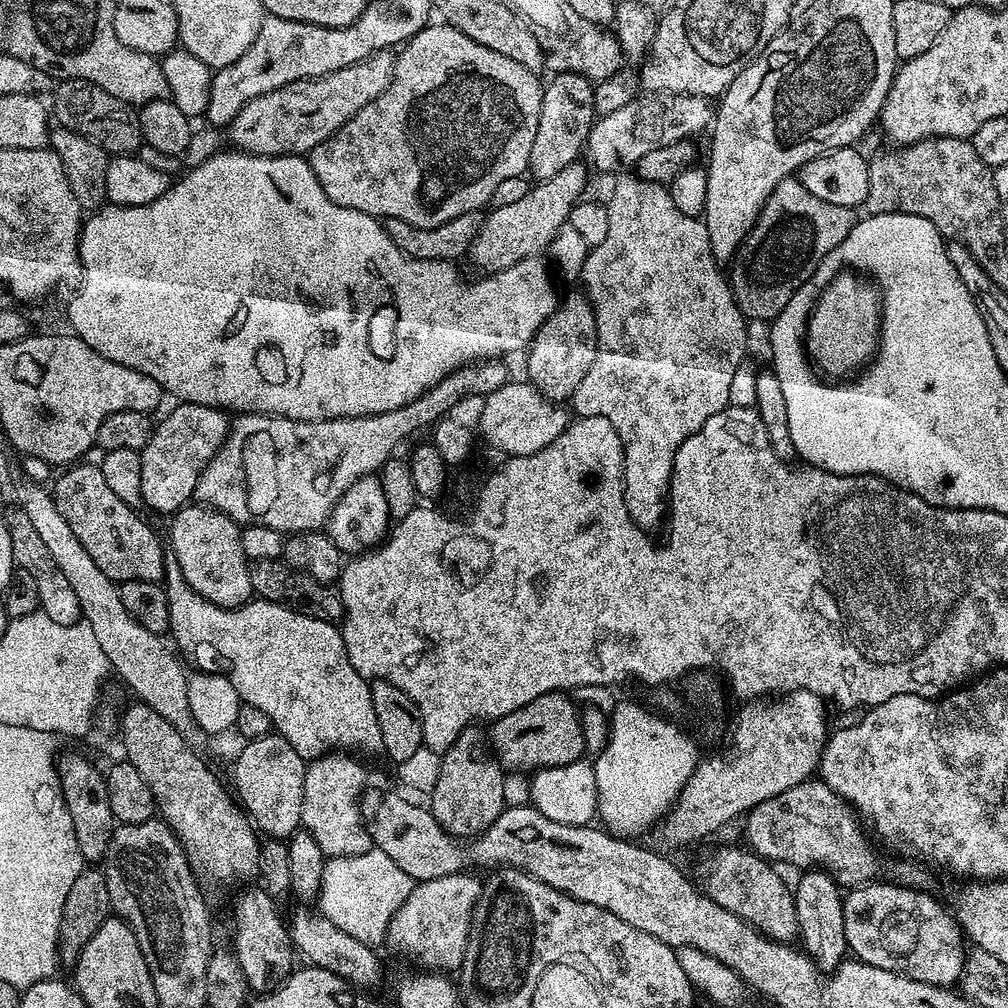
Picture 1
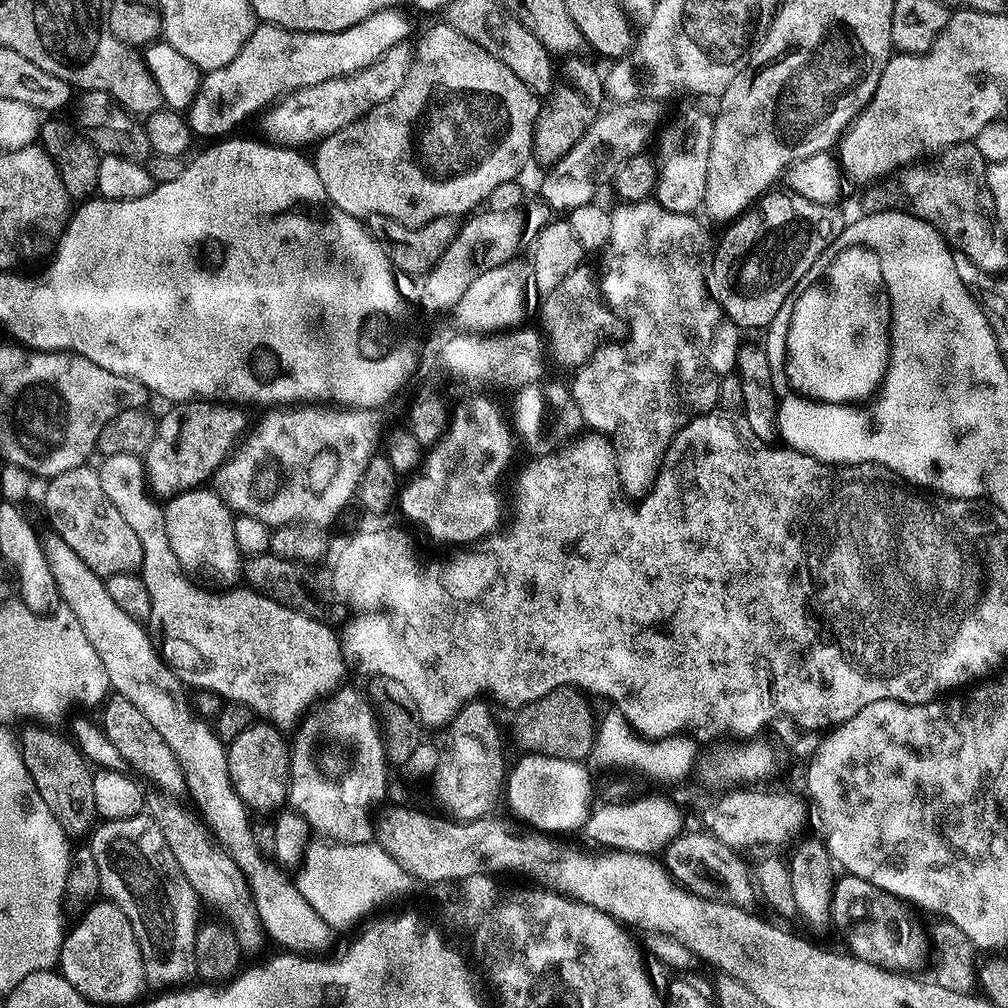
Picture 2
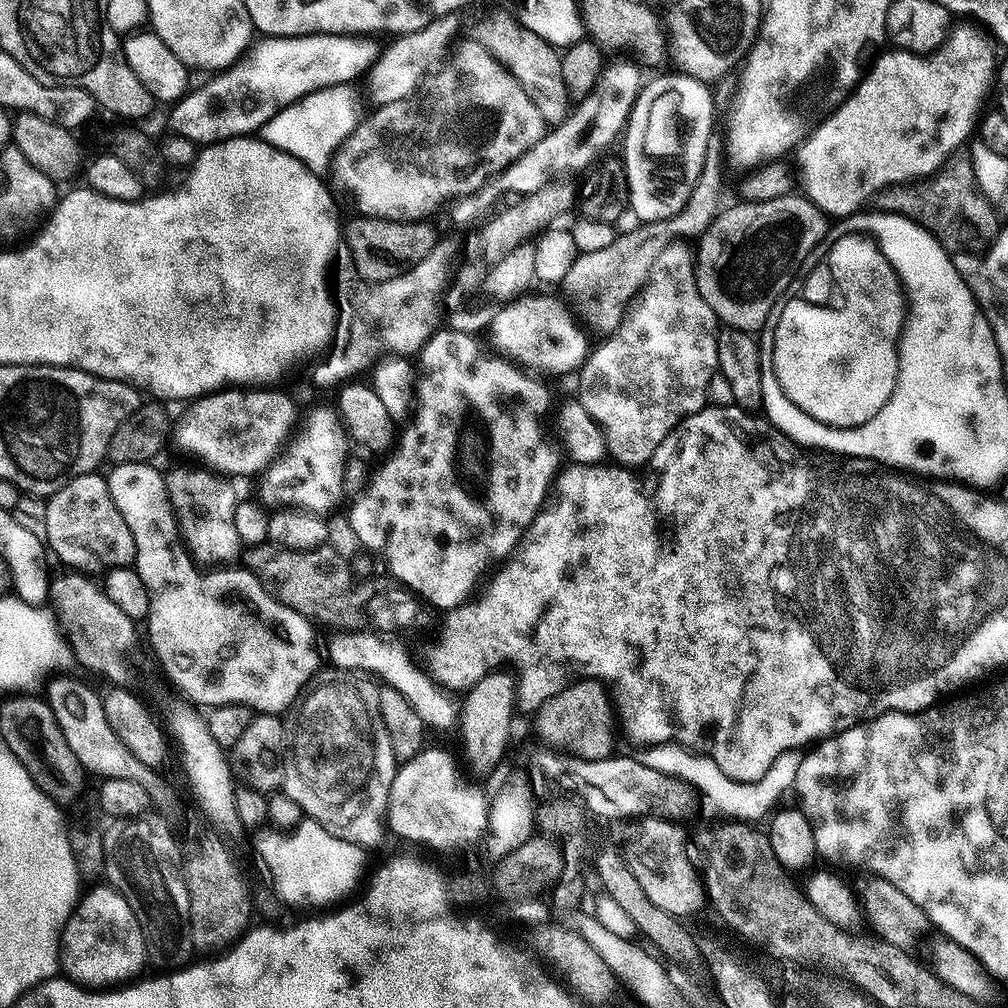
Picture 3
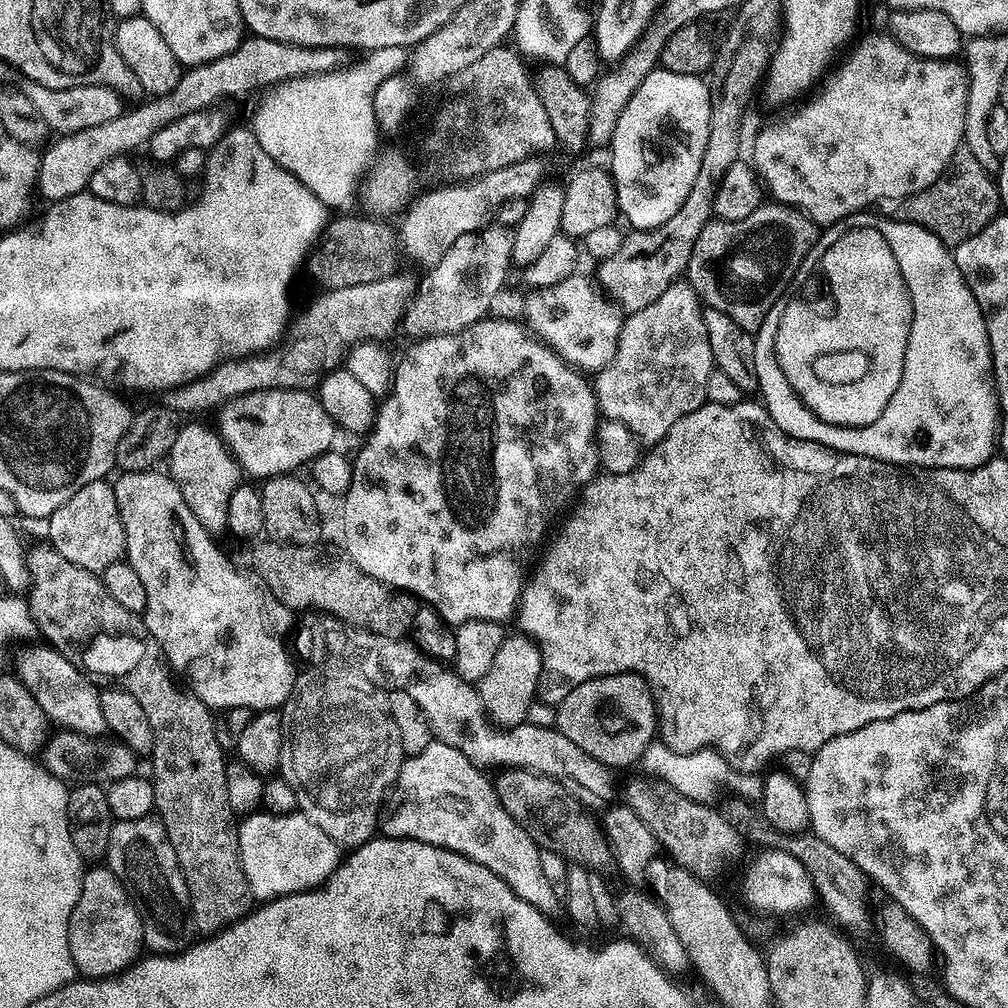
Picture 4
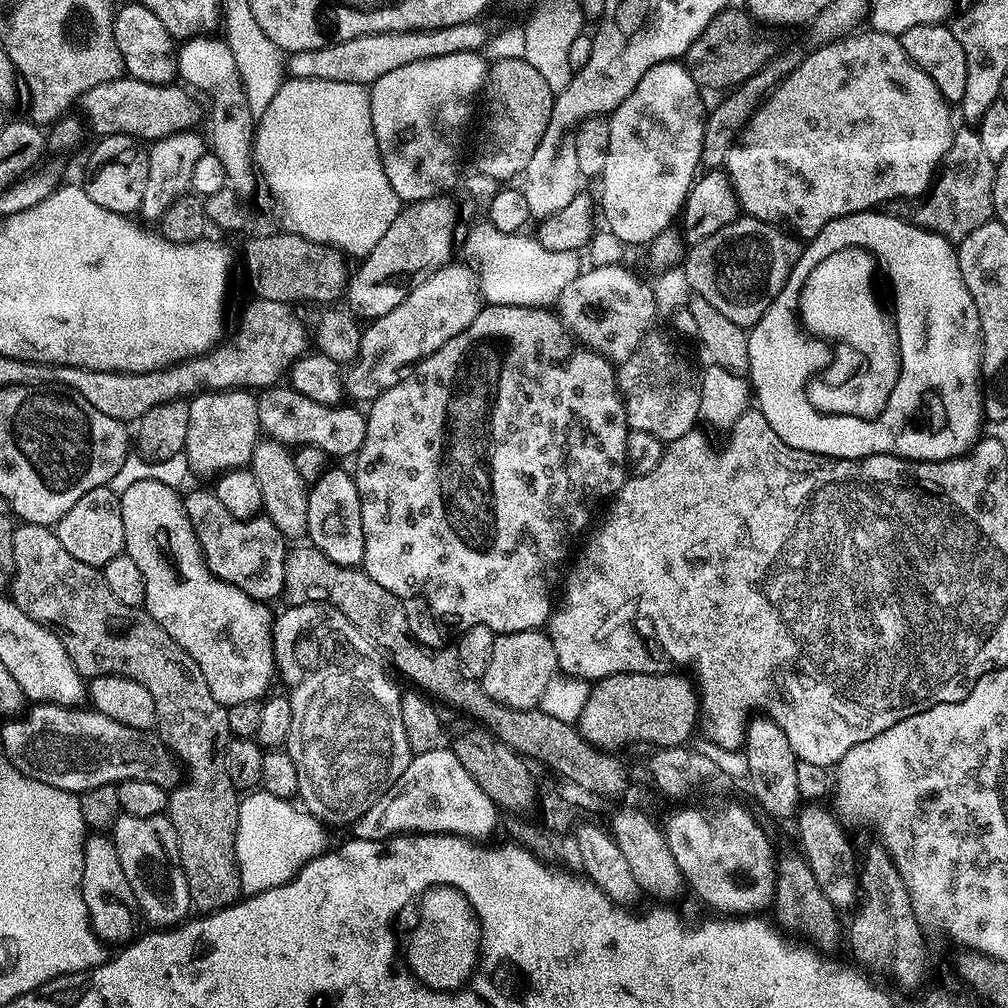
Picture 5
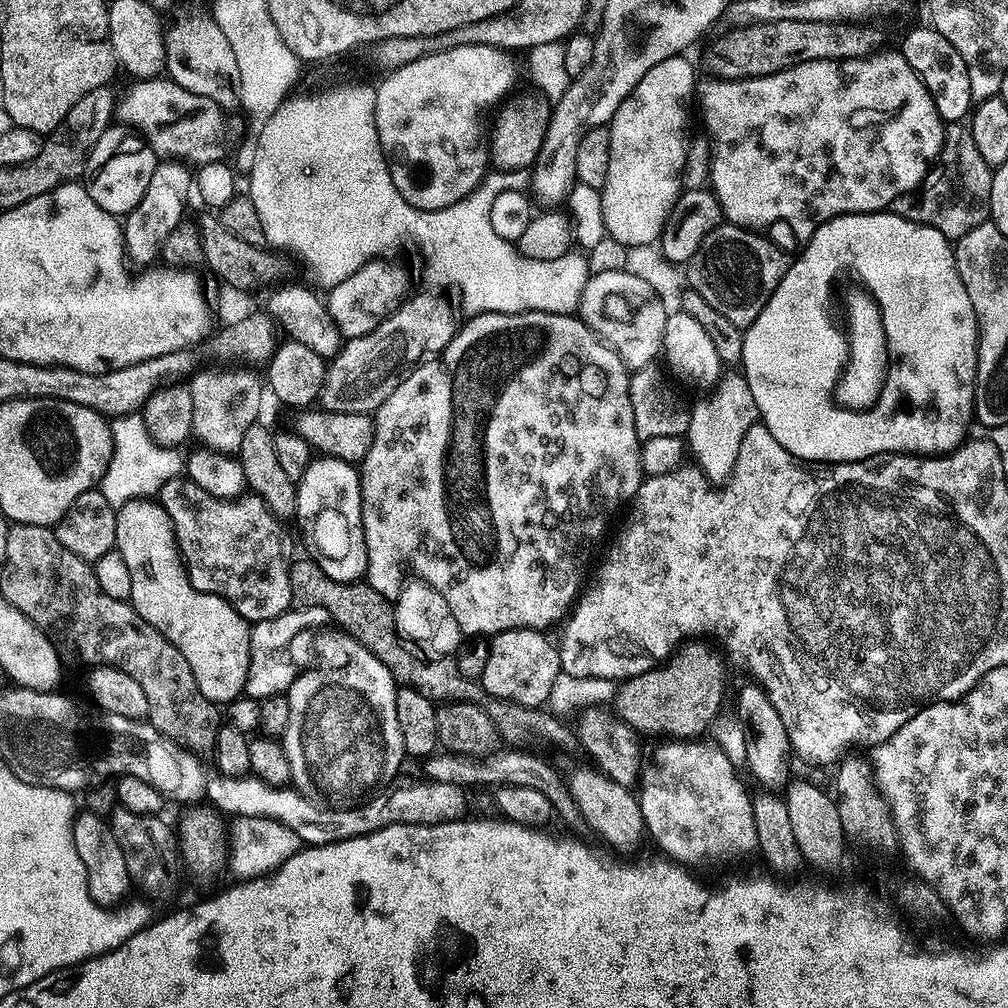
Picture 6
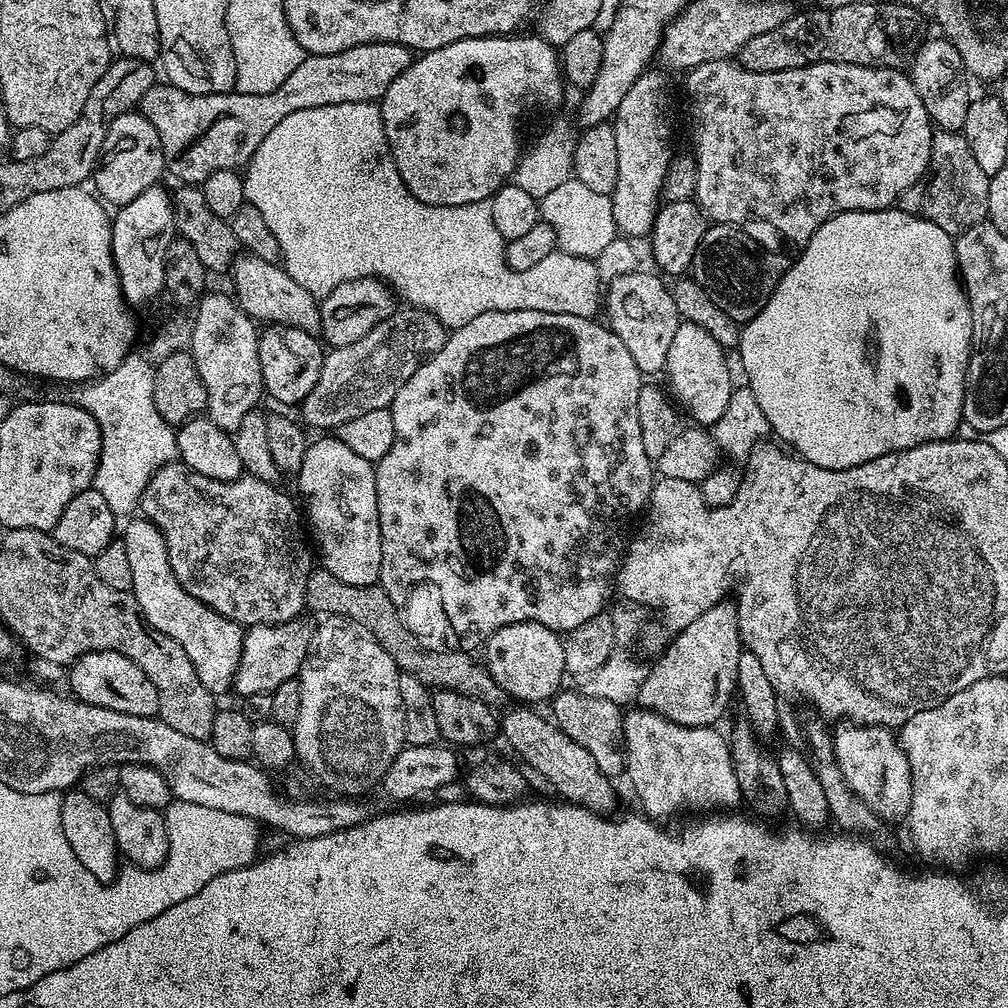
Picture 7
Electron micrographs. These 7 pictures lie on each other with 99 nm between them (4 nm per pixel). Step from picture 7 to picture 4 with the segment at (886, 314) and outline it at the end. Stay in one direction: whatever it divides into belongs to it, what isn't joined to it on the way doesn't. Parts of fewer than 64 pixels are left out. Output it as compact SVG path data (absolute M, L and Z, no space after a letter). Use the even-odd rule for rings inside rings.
M867 211L858 212L853 217L857 224L874 224L890 242L894 258L902 270L902 278L912 299L912 325L906 346L906 358L902 370L902 382L894 390L894 398L886 402L886 410L874 422L859 426L831 424L818 418L808 408L807 403L795 392L793 381L786 378L778 366L775 339L778 332L774 327L764 325L755 333L754 366L758 370L758 389L762 403L774 422L788 436L795 440L809 440L815 444L825 444L835 452L849 452L855 456L869 456L887 464L911 466L913 468L977 468L992 459L998 448L998 425L1002 420L1000 404L996 400L996 381L992 378L992 351L986 334L986 322L974 294L966 286L956 265L956 257L948 245L937 236L930 234L922 226L907 224Z

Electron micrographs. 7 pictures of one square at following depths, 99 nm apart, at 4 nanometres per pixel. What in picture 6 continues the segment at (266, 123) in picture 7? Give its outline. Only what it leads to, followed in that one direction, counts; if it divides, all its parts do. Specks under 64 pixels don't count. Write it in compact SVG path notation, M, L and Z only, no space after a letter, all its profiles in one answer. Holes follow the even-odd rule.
M170 78L132 82L124 93L119 93L114 116L124 127L139 132L157 157L183 158L192 166L225 159L225 109L219 108L210 97L186 90Z

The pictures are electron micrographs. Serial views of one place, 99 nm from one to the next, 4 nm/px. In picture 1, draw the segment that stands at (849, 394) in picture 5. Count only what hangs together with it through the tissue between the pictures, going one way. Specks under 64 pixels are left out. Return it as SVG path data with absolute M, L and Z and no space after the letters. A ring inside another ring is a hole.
M852 270L841 272L822 289L808 317L806 351L809 361L828 378L848 378L859 373L876 355L881 311L882 296L875 283Z

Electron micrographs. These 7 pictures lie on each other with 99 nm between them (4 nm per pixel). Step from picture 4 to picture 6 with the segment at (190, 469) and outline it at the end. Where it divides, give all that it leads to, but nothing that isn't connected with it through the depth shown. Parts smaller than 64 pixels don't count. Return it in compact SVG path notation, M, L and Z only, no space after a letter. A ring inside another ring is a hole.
M201 370L196 373L195 376L191 377L190 387L192 389L192 397L194 398L194 422L192 423L192 436L195 439L200 439L205 449L214 452L226 452L229 454L239 453L240 447L242 446L243 435L246 434L246 430L250 430L252 424L257 423L258 417L256 416L260 412L260 384L262 388L262 380L255 376L255 371L252 370Z

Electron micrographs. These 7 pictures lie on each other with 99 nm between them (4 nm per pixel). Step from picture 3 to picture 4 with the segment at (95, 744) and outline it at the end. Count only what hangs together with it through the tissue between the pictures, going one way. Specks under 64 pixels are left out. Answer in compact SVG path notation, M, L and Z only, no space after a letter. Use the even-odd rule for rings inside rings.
M47 643L28 644L25 648L20 648L16 652L15 675L20 677L20 681L34 694L34 702L42 706L42 710L53 725L61 729L72 732L82 732L87 736L103 736L106 732L106 718L102 718L102 702L100 701L101 689L95 688L91 684L93 681L77 665L72 664L61 654L58 649L49 646Z

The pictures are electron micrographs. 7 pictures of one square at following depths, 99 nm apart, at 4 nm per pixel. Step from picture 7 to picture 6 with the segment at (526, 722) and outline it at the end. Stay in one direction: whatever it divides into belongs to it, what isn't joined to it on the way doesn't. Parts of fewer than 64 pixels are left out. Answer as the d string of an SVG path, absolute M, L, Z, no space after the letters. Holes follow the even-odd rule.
M580 768L573 776L567 777L570 794L578 804L578 810L587 821L589 829L593 833L596 831L610 847L620 852L638 851L640 843L646 840L646 829L637 793L614 782L603 772L590 768Z

